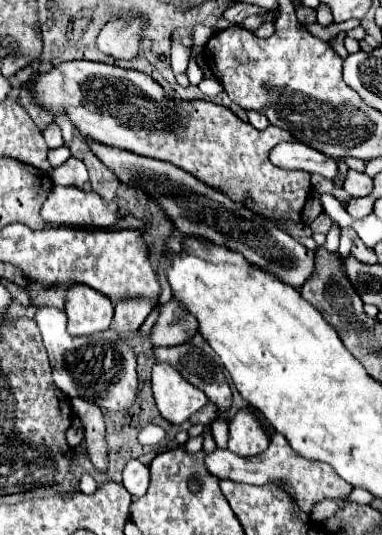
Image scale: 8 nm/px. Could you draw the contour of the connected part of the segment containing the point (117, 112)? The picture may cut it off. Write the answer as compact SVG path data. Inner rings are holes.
M73 60L53 66L49 72L41 72L33 76L33 82L29 86L37 106L47 110L53 120L59 114L65 114L73 128L99 144L125 148L139 156L149 156L157 160L171 162L189 174L201 178L201 182L221 188L231 200L237 200L251 208L253 212L261 216L269 216L273 220L279 218L291 218L299 220L301 210L311 194L311 174L305 170L283 170L271 164L269 152L273 146L277 146L283 140L293 140L293 136L287 130L281 130L277 126L267 126L265 130L255 130L249 122L241 122L229 108L211 104L211 102L181 102L175 104L163 88L149 78L143 72L125 70L101 62L89 62L89 60Z

